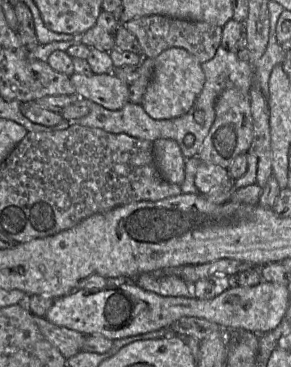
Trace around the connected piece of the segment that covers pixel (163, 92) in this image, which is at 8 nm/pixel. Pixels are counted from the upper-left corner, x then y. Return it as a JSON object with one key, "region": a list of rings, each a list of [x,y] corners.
{"region":[[[183,48],[164,50],[154,58],[153,77],[144,93],[141,106],[155,120],[180,117],[193,106],[205,82],[201,63]]]}

